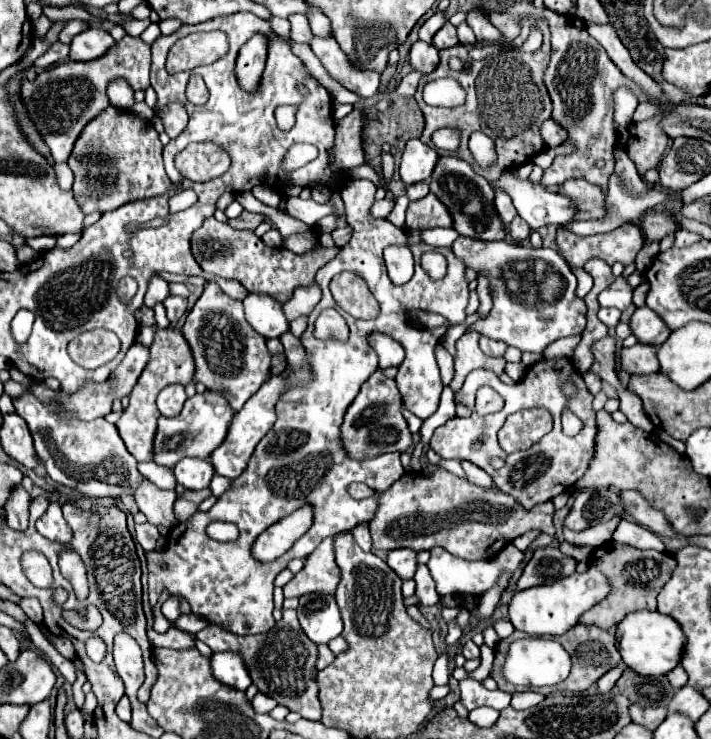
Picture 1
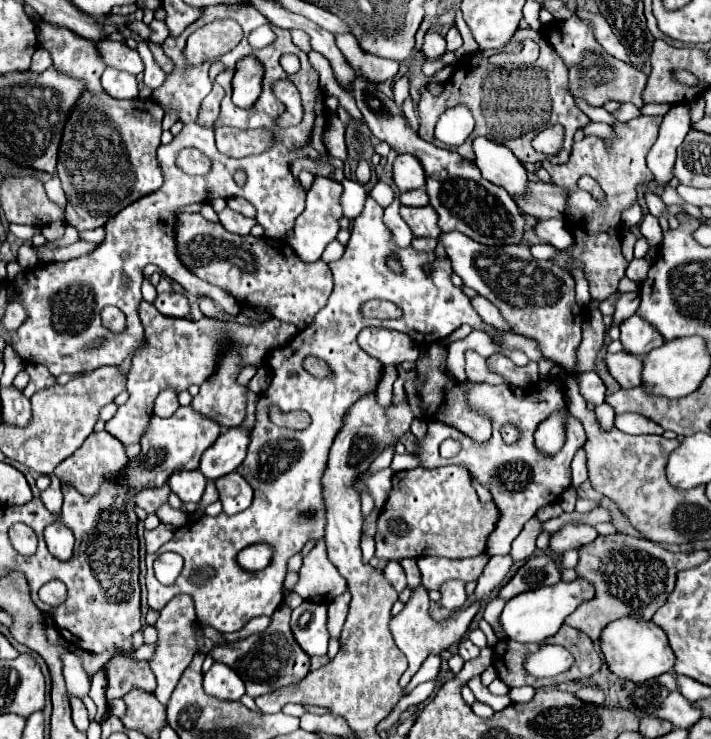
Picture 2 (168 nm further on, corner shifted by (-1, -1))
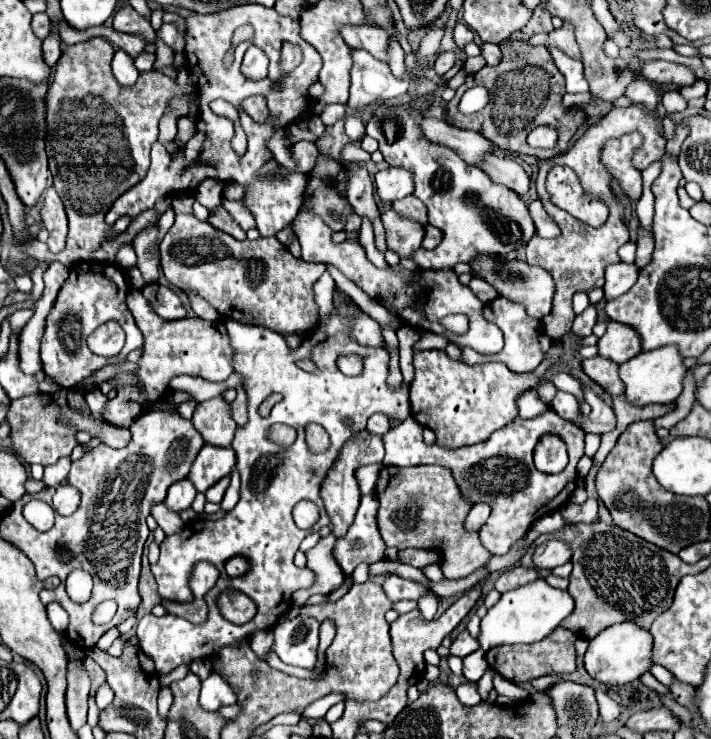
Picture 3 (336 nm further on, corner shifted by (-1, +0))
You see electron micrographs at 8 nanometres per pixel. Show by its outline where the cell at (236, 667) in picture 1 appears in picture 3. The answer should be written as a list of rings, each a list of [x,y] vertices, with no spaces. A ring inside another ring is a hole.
[[[216,671],[210,673],[206,681],[202,681],[202,693],[200,693],[200,705],[206,711],[218,711],[224,705],[236,703],[236,691],[234,687]]]

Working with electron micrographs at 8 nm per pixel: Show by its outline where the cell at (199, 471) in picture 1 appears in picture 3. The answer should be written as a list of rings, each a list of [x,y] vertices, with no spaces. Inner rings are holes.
[[[180,479],[180,483],[172,483],[172,487],[168,489],[166,503],[168,503],[168,507],[172,507],[172,511],[178,513],[192,505],[196,493],[198,491],[190,479]]]

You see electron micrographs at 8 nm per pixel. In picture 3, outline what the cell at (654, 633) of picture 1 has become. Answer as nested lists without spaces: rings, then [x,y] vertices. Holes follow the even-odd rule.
[[[632,621],[610,625],[590,641],[588,651],[584,655],[584,667],[596,681],[604,685],[626,685],[630,681],[640,679],[644,673],[650,671],[652,643],[654,641],[652,641],[650,631],[644,631],[642,627],[638,627]]]

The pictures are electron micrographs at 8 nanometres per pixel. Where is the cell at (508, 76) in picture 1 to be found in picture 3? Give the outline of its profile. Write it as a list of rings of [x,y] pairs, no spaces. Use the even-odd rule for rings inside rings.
[[[505,39],[499,44],[503,57],[496,67],[486,65],[478,73],[466,77],[466,81],[456,89],[454,99],[446,105],[446,115],[450,119],[450,125],[454,125],[458,129],[478,131],[486,139],[490,139],[496,147],[500,147],[504,151],[518,153],[518,155],[532,155],[532,157],[540,157],[540,159],[552,159],[552,157],[568,151],[570,139],[574,137],[574,133],[586,121],[588,115],[580,107],[564,107],[562,105],[562,97],[566,93],[564,91],[564,75],[554,65],[546,47],[542,47],[542,45],[530,46],[528,42],[518,41],[519,44],[525,46],[528,54],[527,57],[524,55],[516,57],[512,55],[511,51],[514,43],[513,40]],[[474,85],[482,85],[490,91],[490,103],[492,105],[486,105],[480,113],[474,113],[474,115],[460,115],[456,111],[460,95]],[[538,125],[560,127],[560,139],[558,139],[556,149],[550,149],[550,151],[532,149],[526,143],[528,133]]]

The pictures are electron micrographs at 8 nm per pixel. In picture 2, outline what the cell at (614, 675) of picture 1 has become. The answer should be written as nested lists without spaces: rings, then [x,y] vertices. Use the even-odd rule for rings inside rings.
[[[580,688],[574,692],[578,696],[578,700],[590,702],[590,704],[604,704],[604,692],[600,688]]]

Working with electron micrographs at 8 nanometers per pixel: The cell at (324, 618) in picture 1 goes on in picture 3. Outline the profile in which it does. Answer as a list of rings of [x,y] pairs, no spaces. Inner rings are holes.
[[[298,615],[274,627],[274,653],[288,665],[312,669],[316,663],[320,623],[310,615]]]

